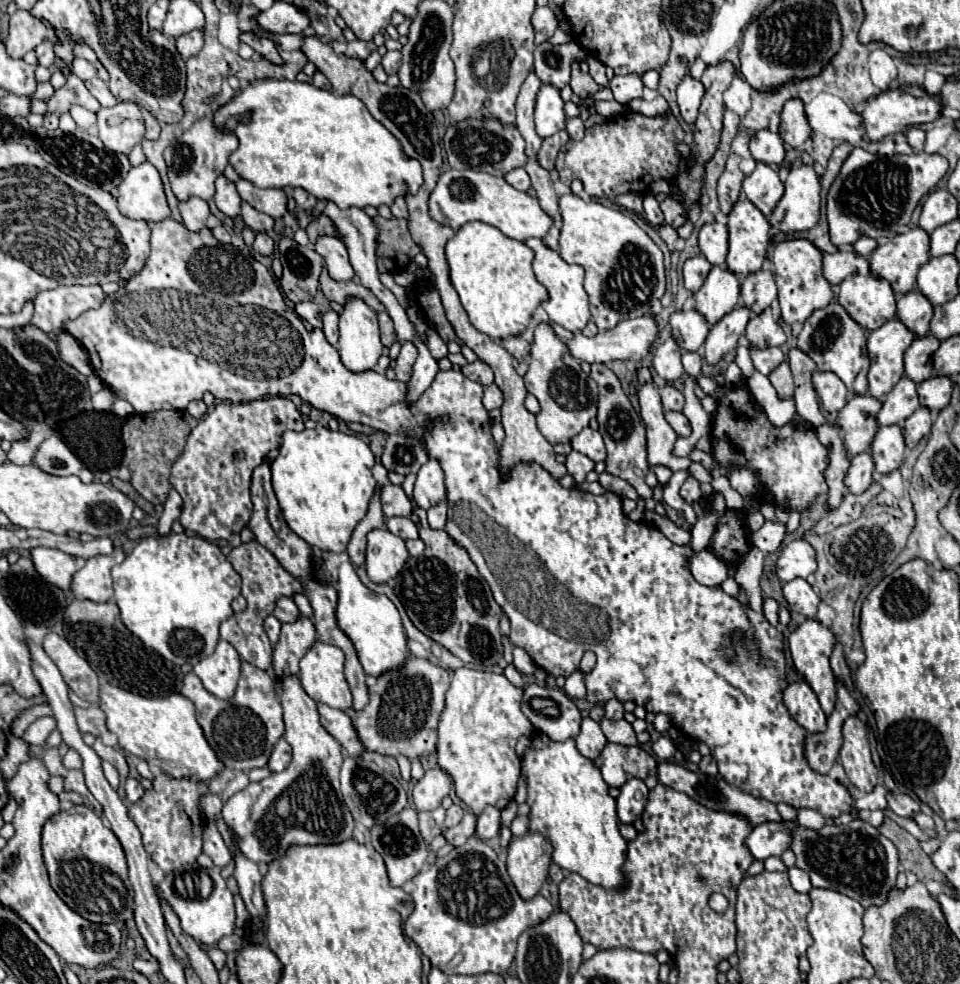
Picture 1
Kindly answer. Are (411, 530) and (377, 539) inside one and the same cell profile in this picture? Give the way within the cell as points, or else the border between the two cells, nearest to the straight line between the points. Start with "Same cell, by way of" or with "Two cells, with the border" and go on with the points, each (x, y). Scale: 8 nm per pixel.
Two cells, with the border (385, 527), (390, 532), (392, 532), (392, 534), (400, 536), (400, 538), (402, 538), (402, 540), (405, 541)

